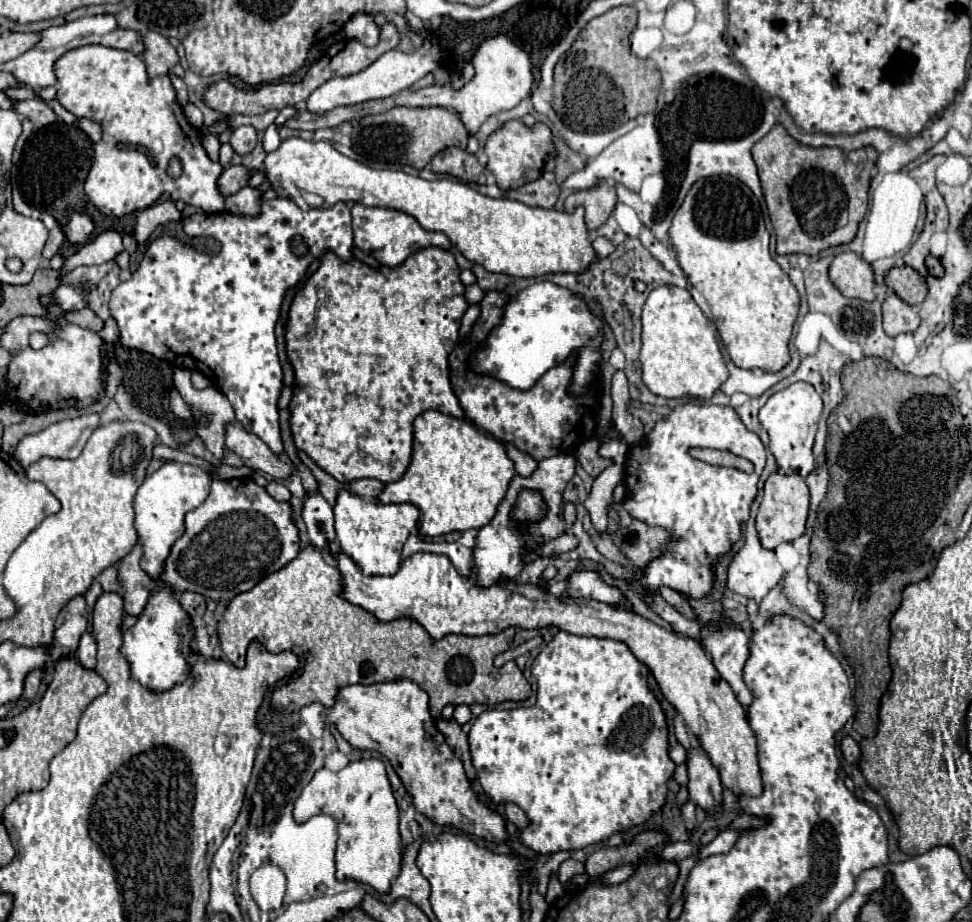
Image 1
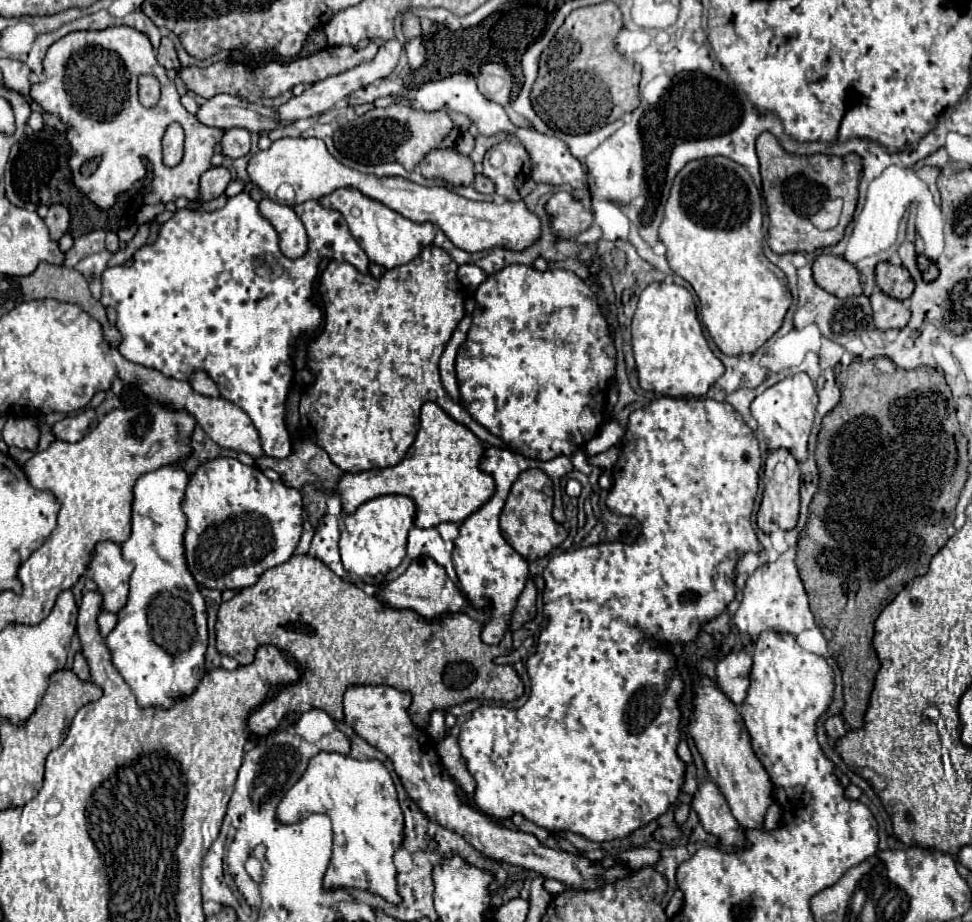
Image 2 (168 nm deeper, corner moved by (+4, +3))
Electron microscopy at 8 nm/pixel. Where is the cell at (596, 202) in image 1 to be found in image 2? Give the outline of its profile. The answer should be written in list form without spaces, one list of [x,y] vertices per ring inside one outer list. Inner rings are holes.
[[[569,191],[553,193],[545,203],[545,209],[551,217],[551,227],[557,239],[573,239],[593,223],[593,213],[585,211],[583,203],[575,201]]]

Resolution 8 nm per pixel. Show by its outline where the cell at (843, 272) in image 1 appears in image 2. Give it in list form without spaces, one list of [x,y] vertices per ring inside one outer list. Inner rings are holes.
[[[819,255],[813,263],[813,279],[827,293],[845,299],[861,295],[859,271],[837,255]]]

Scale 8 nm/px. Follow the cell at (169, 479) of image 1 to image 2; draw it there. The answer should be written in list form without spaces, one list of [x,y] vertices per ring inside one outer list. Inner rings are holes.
[[[161,467],[157,471],[145,473],[135,483],[135,501],[133,501],[133,531],[125,543],[121,543],[121,555],[125,561],[131,561],[135,571],[129,579],[129,597],[125,607],[117,613],[117,625],[107,635],[105,643],[111,651],[111,663],[131,687],[137,703],[141,707],[163,707],[169,709],[177,699],[191,695],[197,689],[197,683],[203,679],[203,661],[207,651],[207,605],[201,595],[199,583],[193,579],[185,563],[185,513],[181,501],[185,497],[185,487],[189,475],[183,467]]]

